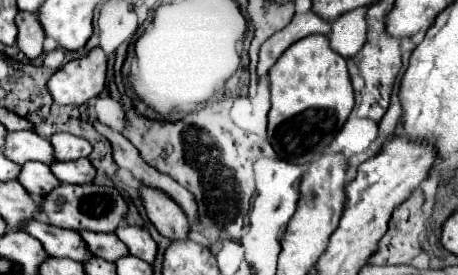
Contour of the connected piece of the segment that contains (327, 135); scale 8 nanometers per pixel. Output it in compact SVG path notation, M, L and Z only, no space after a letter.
M313 34L295 42L269 70L271 110L269 142L279 158L305 166L315 162L349 118L355 96L349 80L347 60L329 48L326 35Z

